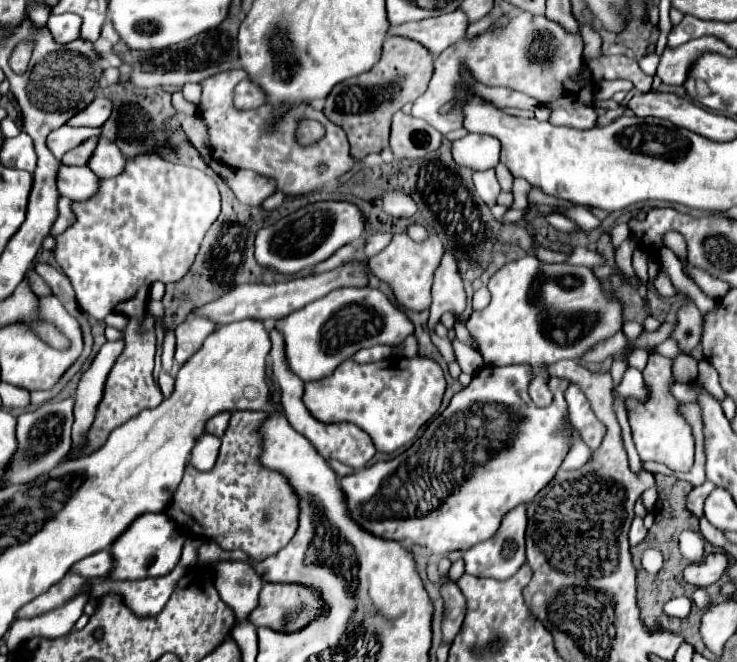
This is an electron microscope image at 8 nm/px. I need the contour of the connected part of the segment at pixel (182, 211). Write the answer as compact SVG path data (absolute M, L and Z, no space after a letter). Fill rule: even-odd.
M147 154L129 160L125 174L111 180L101 180L101 192L97 198L91 198L89 202L75 202L73 210L77 214L77 222L65 230L65 234L57 236L55 258L71 280L79 306L97 320L103 320L113 310L125 316L141 318L147 308L145 298L149 286L155 280L177 282L185 270L189 270L197 254L197 246L219 216L221 202L215 180L205 172L197 168L175 166L163 158L157 158L157 154Z

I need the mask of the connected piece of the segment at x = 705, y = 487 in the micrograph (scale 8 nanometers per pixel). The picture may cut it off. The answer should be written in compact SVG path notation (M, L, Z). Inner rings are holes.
M707 480L705 484L693 488L691 494L687 496L687 508L689 508L695 516L701 516L701 514L703 514L703 504L705 504L707 496L709 496L713 490L715 490L715 484L709 482L709 480Z

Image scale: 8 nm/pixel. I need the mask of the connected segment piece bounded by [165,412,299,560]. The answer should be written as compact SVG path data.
M233 412L233 414L231 414L231 420L229 420L229 426L227 426L225 434L223 434L223 438L221 438L221 450L219 450L219 458L217 458L215 468L213 468L211 472L199 472L199 470L195 470L193 466L187 466L187 468L185 468L185 476L183 476L183 480L181 480L177 492L175 492L175 498L173 498L172 504L169 506L169 510L165 510L165 514L176 523L178 531L183 531L184 527L186 531L187 527L188 536L189 527L190 536L199 535L199 537L203 536L203 538L206 539L217 540L223 550L243 550L243 552L247 552L247 554L249 554L251 558L255 558L255 560L263 560L263 558L267 558L267 556L273 556L273 554L277 554L281 548L285 548L285 546L291 542L291 538L295 536L297 526L299 526L297 494L295 494L293 486L289 484L289 480L287 480L283 474L275 472L275 470L269 470L269 468L265 468L265 466L259 462L259 456L261 456L261 450L263 450L263 442L261 442L259 428L261 428L261 422L265 422L265 420L267 420L267 414L257 414L257 412Z

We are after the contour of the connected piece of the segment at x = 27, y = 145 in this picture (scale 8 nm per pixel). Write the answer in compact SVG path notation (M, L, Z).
M21 132L17 138L7 138L5 146L1 148L1 162L7 168L35 172L37 154L33 148L33 140L25 132Z

